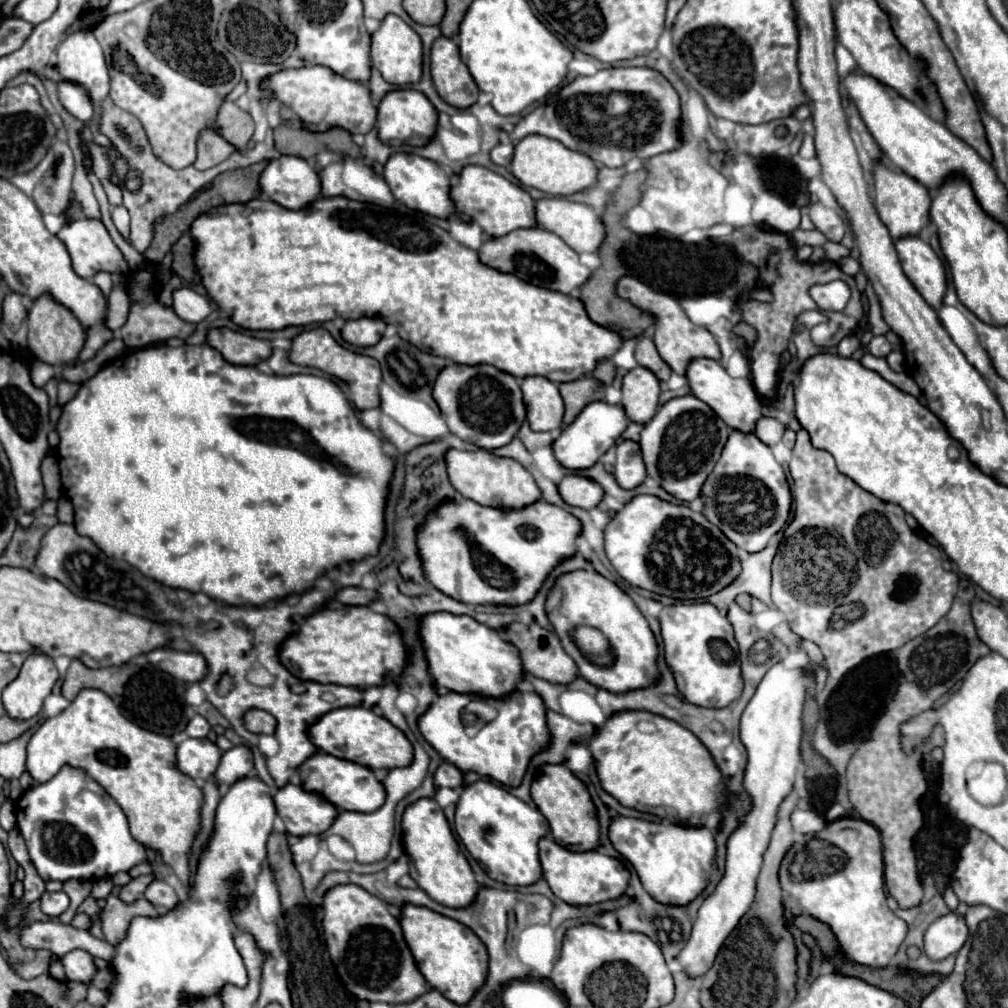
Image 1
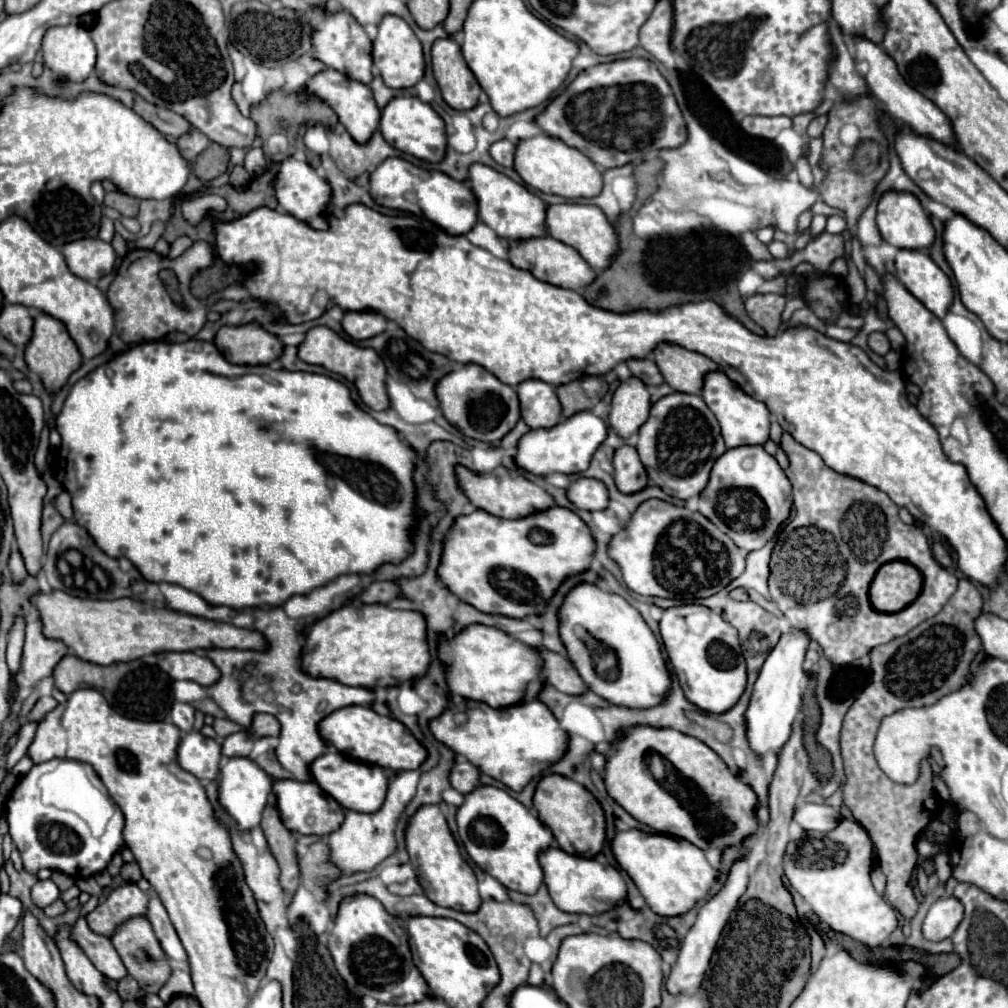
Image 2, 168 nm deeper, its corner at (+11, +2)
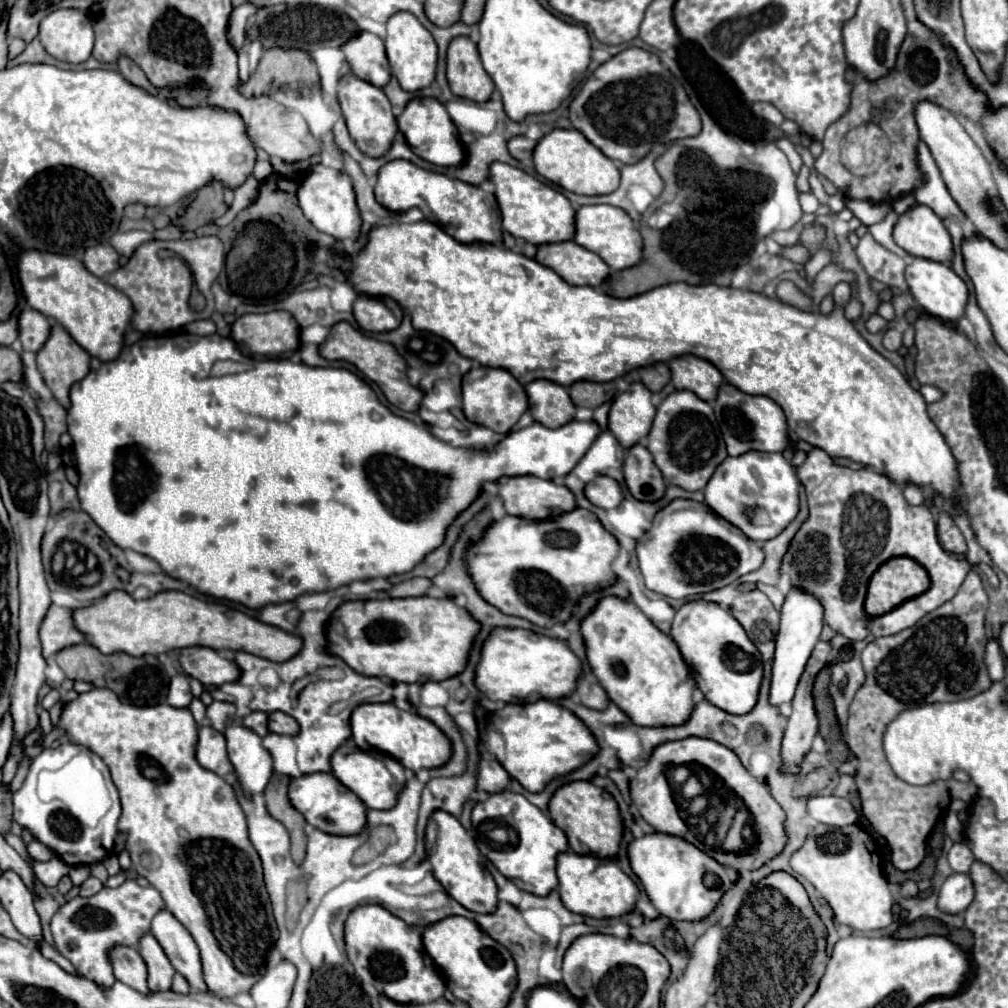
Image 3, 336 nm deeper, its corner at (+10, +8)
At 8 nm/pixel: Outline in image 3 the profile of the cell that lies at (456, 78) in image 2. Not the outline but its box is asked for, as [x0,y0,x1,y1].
[447,36,495,102]

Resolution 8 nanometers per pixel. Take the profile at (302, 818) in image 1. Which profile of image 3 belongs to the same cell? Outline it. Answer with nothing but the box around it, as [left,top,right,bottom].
[289,772,367,836]

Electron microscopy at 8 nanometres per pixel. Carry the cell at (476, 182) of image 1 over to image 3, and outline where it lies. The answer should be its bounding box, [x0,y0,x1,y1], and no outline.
[491,162,575,246]

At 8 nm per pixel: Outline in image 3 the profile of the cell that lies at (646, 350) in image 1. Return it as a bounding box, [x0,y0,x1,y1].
[639,362,671,392]

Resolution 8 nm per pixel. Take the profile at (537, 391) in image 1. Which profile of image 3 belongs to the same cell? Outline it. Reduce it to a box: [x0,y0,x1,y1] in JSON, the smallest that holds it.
[525,380,575,428]

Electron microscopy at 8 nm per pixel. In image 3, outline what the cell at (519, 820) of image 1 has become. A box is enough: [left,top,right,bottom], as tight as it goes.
[471,790,569,896]

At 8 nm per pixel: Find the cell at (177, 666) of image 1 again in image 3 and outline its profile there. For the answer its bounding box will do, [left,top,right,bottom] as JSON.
[179,646,241,688]

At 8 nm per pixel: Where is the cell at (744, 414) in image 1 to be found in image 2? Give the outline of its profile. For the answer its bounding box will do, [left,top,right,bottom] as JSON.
[700,370,770,448]

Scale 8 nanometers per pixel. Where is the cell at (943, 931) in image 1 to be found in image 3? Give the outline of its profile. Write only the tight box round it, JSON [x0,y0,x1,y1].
[939,874,973,914]

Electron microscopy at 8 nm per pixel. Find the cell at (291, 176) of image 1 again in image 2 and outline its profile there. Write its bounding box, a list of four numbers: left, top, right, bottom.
[274,156,330,230]

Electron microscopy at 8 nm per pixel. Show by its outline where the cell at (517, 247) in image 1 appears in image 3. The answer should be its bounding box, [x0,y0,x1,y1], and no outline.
[535,240,611,286]

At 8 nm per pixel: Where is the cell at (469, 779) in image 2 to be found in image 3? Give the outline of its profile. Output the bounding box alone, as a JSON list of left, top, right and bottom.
[477,760,511,794]

